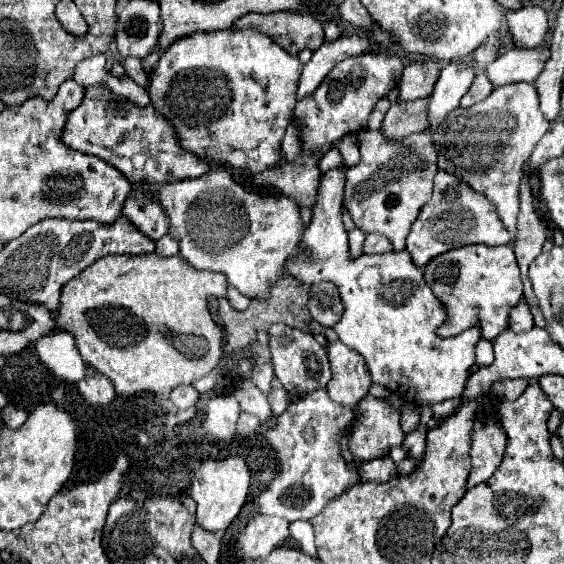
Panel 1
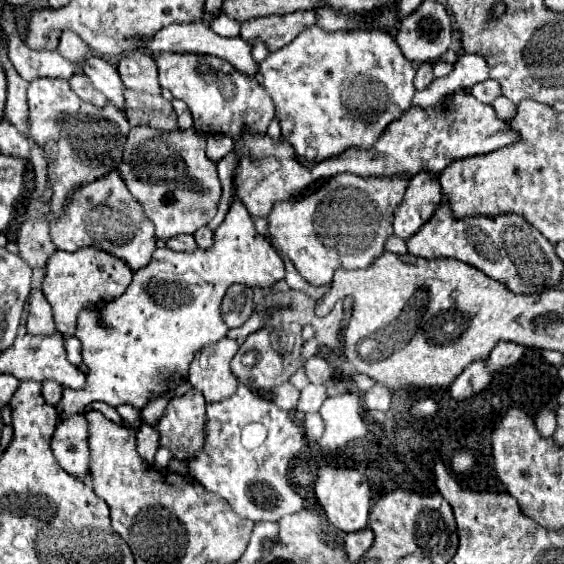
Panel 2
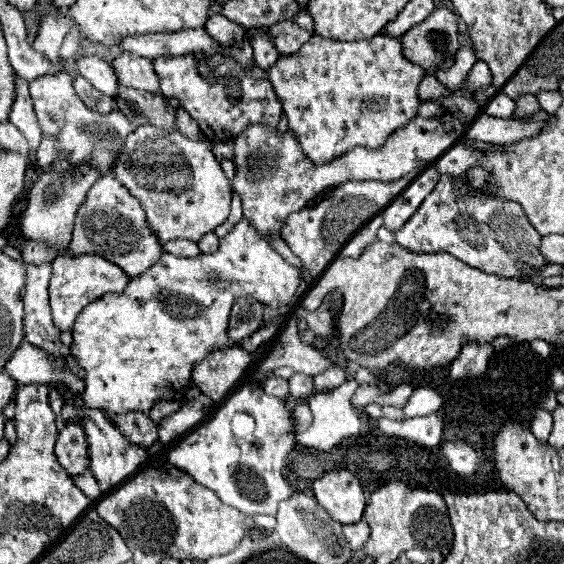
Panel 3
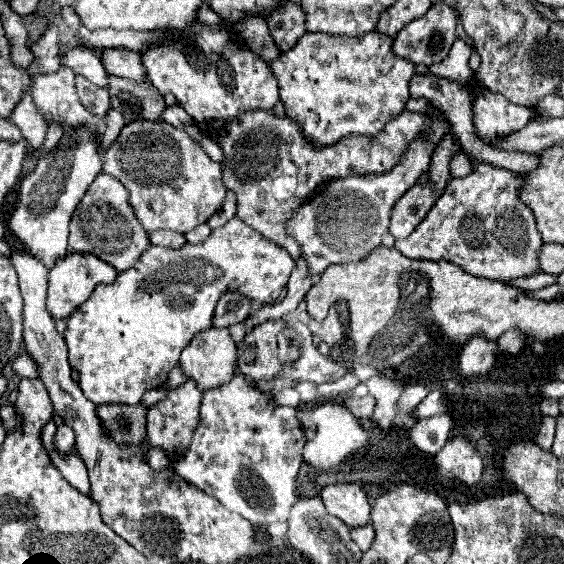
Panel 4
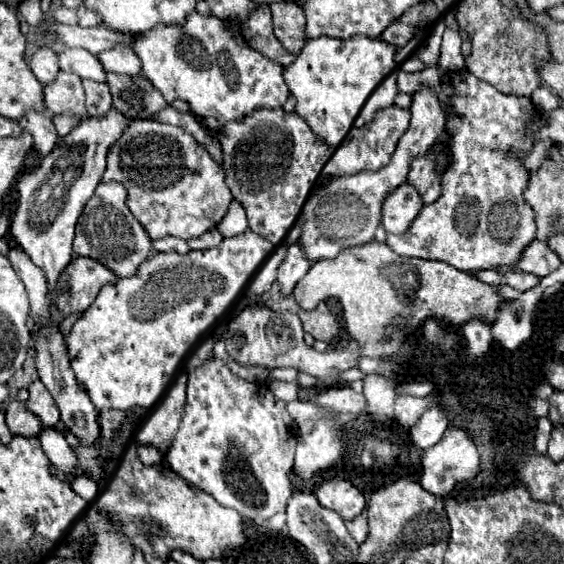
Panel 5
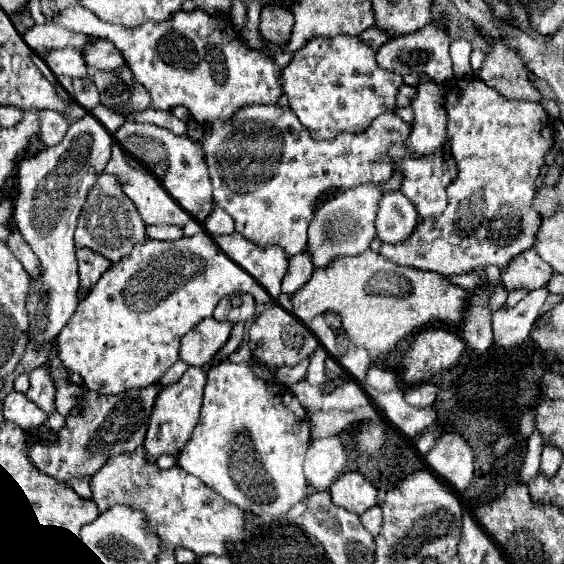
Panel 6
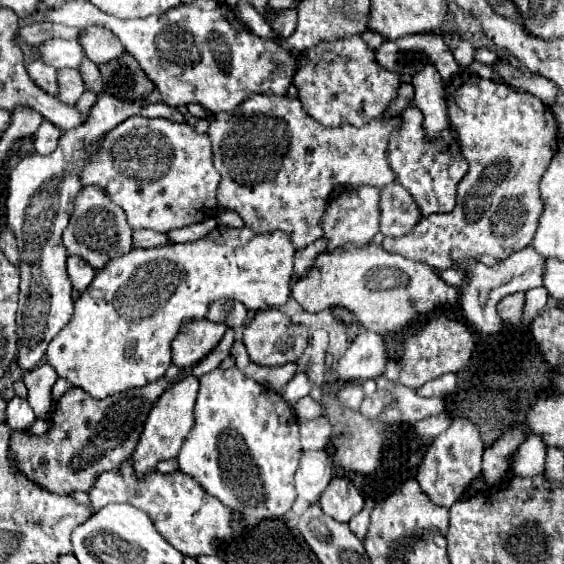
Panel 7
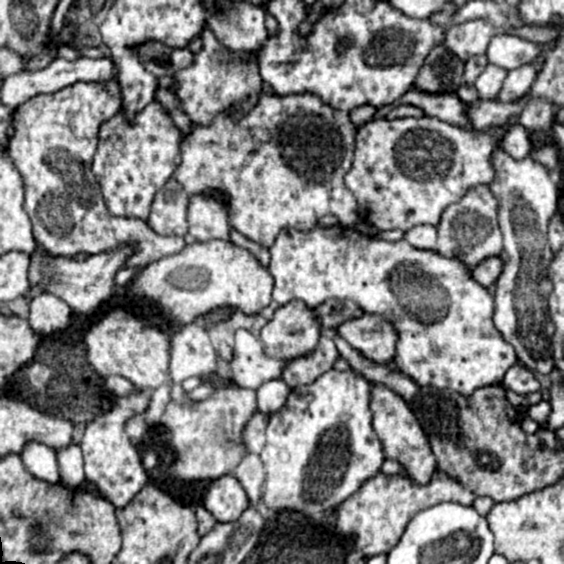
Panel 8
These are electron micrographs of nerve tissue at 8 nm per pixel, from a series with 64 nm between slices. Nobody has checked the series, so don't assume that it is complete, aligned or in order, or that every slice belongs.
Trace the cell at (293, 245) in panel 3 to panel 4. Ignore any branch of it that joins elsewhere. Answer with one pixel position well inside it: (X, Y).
(347, 221)

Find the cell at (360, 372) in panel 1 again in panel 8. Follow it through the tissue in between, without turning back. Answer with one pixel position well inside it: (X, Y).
(370, 335)

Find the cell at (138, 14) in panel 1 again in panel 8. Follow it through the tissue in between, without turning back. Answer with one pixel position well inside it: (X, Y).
(159, 61)

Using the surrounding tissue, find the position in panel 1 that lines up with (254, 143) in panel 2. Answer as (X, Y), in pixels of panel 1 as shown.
(309, 143)

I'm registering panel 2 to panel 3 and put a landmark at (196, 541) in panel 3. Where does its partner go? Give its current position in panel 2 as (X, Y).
(204, 550)

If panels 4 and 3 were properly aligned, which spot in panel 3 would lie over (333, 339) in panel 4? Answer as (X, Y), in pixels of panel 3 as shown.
(324, 330)

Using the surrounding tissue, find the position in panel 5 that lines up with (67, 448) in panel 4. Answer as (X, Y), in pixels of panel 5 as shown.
(77, 456)

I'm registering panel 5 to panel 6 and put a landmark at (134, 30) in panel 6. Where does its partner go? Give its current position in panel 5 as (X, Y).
(142, 28)

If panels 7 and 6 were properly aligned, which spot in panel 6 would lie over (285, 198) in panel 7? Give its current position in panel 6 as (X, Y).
(278, 204)

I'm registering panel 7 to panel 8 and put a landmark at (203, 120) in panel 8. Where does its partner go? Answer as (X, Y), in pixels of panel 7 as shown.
(360, 120)

